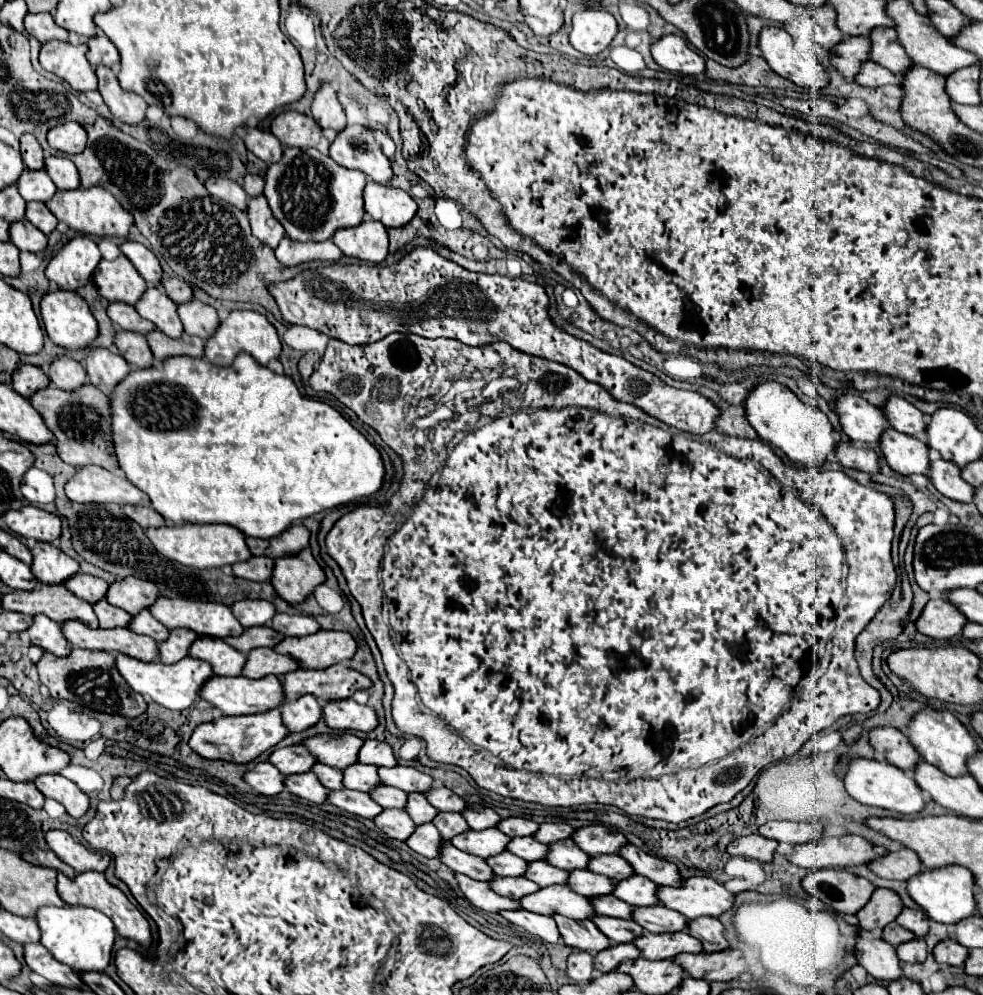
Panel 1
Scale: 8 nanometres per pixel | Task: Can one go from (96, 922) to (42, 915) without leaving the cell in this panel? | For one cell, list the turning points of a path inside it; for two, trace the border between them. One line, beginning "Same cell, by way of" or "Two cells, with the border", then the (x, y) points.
Same cell, by way of (82, 919)

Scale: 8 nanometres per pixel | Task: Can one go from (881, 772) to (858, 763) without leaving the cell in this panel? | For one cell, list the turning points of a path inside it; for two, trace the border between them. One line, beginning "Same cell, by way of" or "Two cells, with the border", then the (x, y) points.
Same cell, by way of (869, 768)

